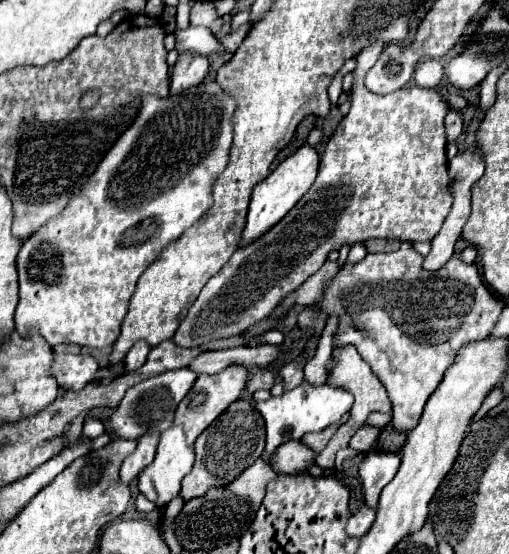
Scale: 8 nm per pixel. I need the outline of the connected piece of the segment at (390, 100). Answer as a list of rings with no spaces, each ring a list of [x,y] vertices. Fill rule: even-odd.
[[[374,42],[358,54],[356,68],[352,72],[354,82],[350,94],[350,112],[330,136],[320,160],[318,176],[308,190],[308,196],[304,196],[304,200],[300,200],[300,204],[296,204],[296,208],[292,208],[292,212],[288,212],[288,216],[284,216],[284,220],[268,230],[262,238],[246,248],[236,250],[232,258],[222,266],[222,270],[206,282],[200,296],[190,306],[186,318],[180,322],[176,334],[172,336],[174,344],[182,348],[196,348],[210,340],[242,334],[252,324],[270,316],[290,292],[294,292],[322,268],[328,252],[340,250],[344,242],[356,244],[366,242],[368,238],[430,242],[438,234],[452,206],[444,136],[444,116],[448,112],[448,104],[434,88],[412,86],[400,88],[386,96],[370,92],[364,86],[364,76],[376,58],[368,60],[368,56],[380,54],[382,48],[384,44]]]

